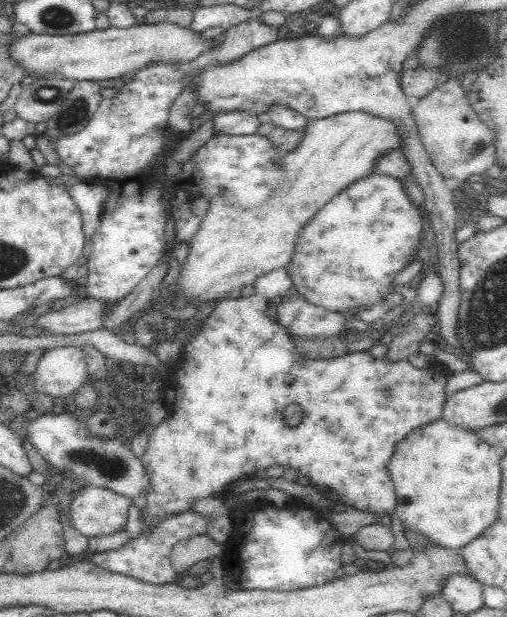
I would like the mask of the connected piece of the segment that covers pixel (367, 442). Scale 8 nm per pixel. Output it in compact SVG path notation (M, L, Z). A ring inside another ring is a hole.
M286 266L266 274L263 273L261 277L253 281L251 294L242 295L240 298L227 297L217 300L215 309L207 319L202 321L201 326L196 330L191 327L182 336L184 350L180 354L180 359L176 359L173 363L174 366L171 366L169 369L169 374L164 379L165 388L161 395L169 414L164 420L153 426L153 431L151 431L151 436L149 437L149 446L140 458L141 462L143 462L143 466L145 466L145 470L147 470L147 474L149 474L149 492L147 493L147 505L145 507L148 515L143 517L143 519L139 516L135 516L123 529L113 533L113 535L89 537L88 548L91 549L91 551L99 553L120 548L124 543L127 543L127 541L139 534L144 534L145 530L163 521L163 519L167 519L167 517L171 517L172 515L177 515L177 513L187 513L187 511L191 511L191 506L197 498L212 497L214 493L223 494L223 491L229 489L229 485L237 481L239 477L254 475L259 469L266 470L268 467L271 467L271 465L282 465L284 468L295 469L301 481L305 481L311 485L323 485L324 487L328 487L333 494L336 493L338 497L342 497L344 501L342 503L345 504L348 509L358 509L379 517L388 516L389 518L390 514L396 513L397 498L395 495L395 488L386 465L389 463L389 459L393 457L393 453L395 453L395 445L397 445L401 439L405 439L409 433L413 432L413 429L420 428L422 425L433 423L433 421L437 421L437 419L446 417L446 410L443 410L443 407L447 408L448 403L445 387L448 381L447 378L451 377L451 373L439 363L430 365L427 369L416 369L409 360L391 361L384 357L384 355L381 355L381 357L373 357L368 350L347 353L341 355L341 357L303 359L301 354L297 351L294 341L291 340L289 334L286 332L286 329L278 322L273 322L266 317L267 313L265 313L269 299L287 296L289 289L291 289L291 285L292 281L287 273ZM291 404L300 405L304 410L303 418L296 427L290 427L285 424L283 420L283 411Z

